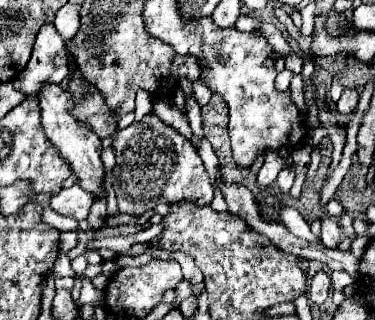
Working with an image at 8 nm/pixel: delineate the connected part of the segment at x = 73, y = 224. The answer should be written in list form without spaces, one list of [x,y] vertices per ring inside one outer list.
[[[48,204],[42,207],[42,219],[50,226],[56,228],[60,232],[64,231],[74,231],[80,232],[79,228],[77,231],[77,221],[69,216],[60,215],[53,211]]]

